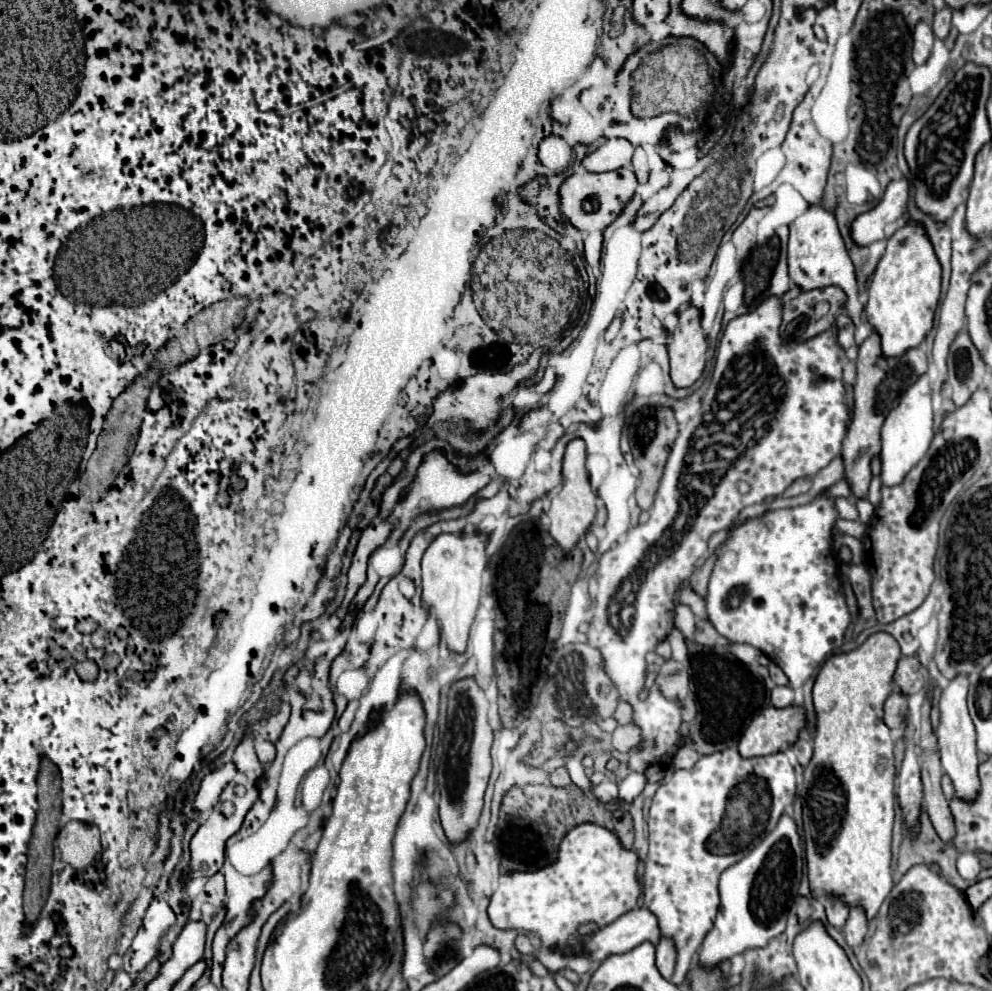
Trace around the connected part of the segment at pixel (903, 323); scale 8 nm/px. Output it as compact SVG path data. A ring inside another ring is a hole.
M923 224L901 226L887 242L887 250L879 260L871 286L865 314L869 324L881 336L885 356L901 356L905 350L923 342L933 328L935 308L941 296L941 264L933 254L933 244L925 234Z

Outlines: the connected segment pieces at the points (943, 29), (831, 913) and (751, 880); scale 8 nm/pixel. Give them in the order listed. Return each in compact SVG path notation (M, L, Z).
M943 8L941 12L935 14L935 20L933 20L933 32L939 40L945 40L949 36L949 28L951 28L951 10L949 8Z
M827 896L827 898L823 900L823 906L825 906L825 912L827 912L827 922L829 922L833 928L841 930L841 928L845 926L845 922L847 922L847 916L849 916L847 906L841 904L837 898L831 898L831 896Z
M783 814L783 818L779 820L779 824L775 826L773 832L769 832L743 860L729 866L721 874L721 880L719 880L721 906L719 906L719 914L715 918L713 928L707 932L705 940L701 944L699 966L705 970L713 970L723 960L731 960L735 954L741 954L741 952L751 950L751 948L763 948L769 944L771 938L779 936L785 930L789 906L795 900L797 890L799 890L801 868L803 868L803 848L801 848L801 840L797 834L797 826L795 826L793 818Z

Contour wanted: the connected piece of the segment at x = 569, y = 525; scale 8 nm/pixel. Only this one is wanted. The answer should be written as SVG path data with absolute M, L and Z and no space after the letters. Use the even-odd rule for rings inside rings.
M579 438L571 440L567 444L565 460L563 460L563 478L565 478L565 484L551 502L549 534L561 546L561 550L565 554L569 554L573 548L577 548L579 540L591 530L591 526L595 522L595 512L597 512L597 496L591 490L589 478L585 472L585 442Z

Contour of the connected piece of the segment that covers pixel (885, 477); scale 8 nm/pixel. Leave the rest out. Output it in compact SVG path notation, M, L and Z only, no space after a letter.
M921 376L901 398L901 402L887 414L881 430L881 480L885 486L899 486L905 474L921 462L925 450L929 450L933 440L933 410L931 410L931 386L925 376Z

